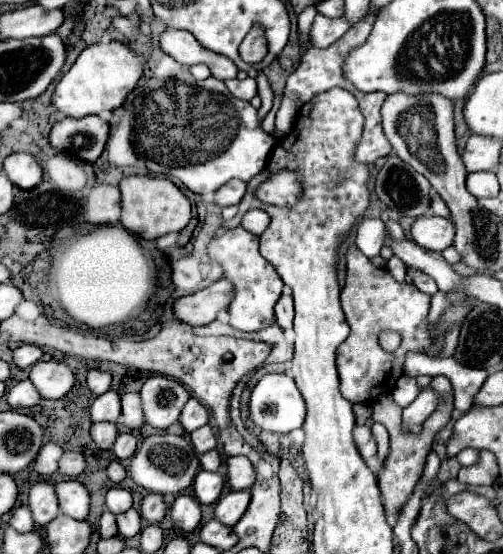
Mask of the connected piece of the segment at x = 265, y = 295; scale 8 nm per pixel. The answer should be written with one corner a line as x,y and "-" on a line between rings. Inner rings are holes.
236,227
212,239
206,251
210,259
214,259
222,267
224,277
234,285
234,299
228,307
230,325
240,331
260,331
268,327
274,321
274,305
280,299
284,283
276,269
260,255
258,237
244,227

